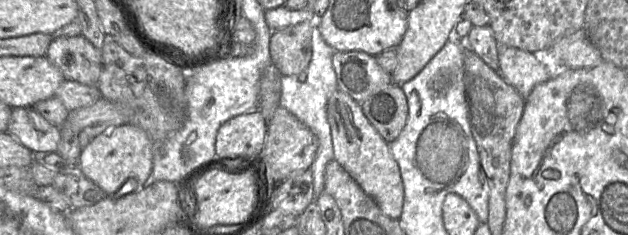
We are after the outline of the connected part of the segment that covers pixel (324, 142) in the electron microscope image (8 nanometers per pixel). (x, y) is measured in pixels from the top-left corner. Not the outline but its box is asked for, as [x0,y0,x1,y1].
[280,25,338,198]

